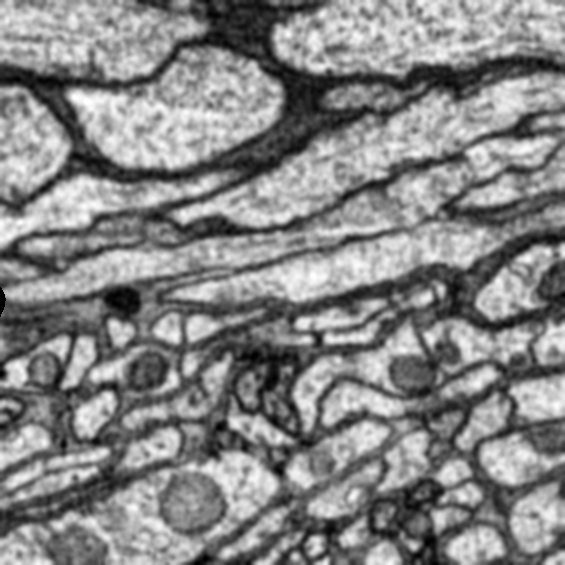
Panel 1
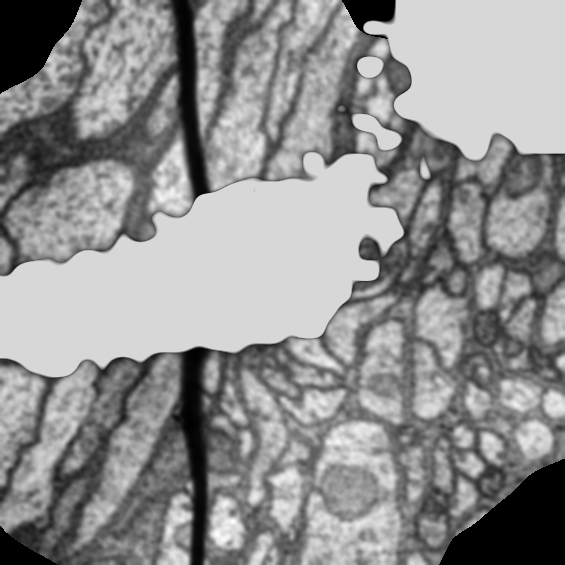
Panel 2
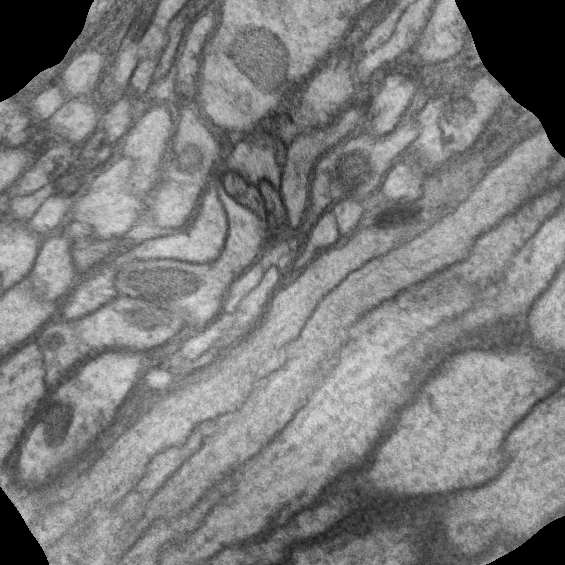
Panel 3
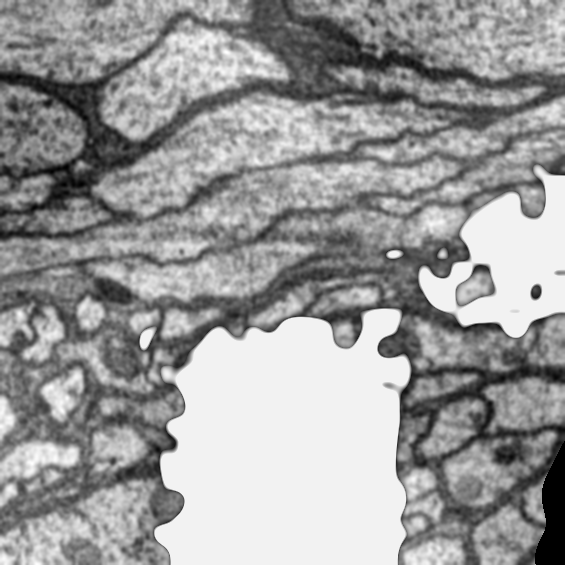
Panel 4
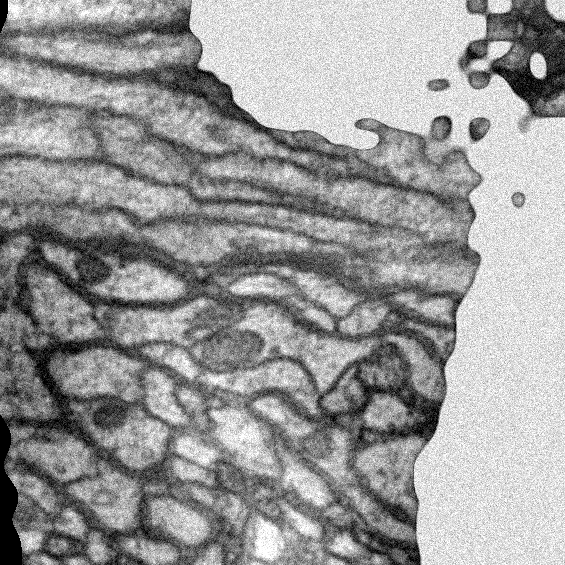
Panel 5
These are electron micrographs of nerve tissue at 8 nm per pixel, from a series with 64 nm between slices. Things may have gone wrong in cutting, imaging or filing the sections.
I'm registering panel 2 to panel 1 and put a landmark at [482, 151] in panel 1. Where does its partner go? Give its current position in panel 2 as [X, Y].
[249, 48]

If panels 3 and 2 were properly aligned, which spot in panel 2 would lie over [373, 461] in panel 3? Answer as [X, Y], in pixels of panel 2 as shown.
[139, 172]

